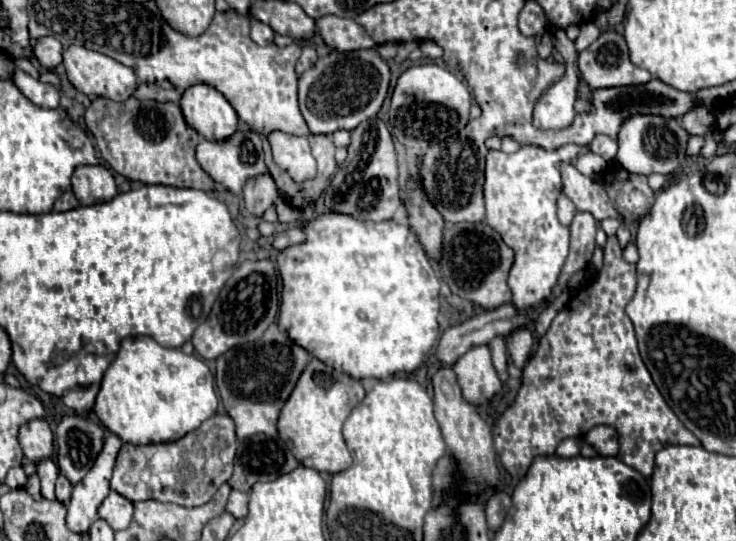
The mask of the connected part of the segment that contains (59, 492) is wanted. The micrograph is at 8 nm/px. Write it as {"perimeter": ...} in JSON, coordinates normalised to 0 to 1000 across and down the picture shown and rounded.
{"perimeter":[[[79,876],[79,887],[76,887],[76,921],[84,932],[92,932],[95,917],[98,917],[98,891],[92,891],[92,884],[87,884],[87,876]]]}

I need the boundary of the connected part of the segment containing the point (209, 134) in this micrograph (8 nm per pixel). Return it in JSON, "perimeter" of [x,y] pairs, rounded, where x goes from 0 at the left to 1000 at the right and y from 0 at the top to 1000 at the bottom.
{"perimeter":[[[264,155],[250,166],[245,200],[255,233],[288,262],[313,255],[323,233],[323,211],[313,189],[283,155]]]}

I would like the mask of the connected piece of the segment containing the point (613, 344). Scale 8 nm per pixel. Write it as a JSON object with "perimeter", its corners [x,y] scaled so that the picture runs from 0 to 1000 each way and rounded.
{"perimeter":[[[826,436],[826,447],[821,455],[821,492],[815,495],[810,518],[802,521],[796,536],[788,536],[785,543],[780,543],[774,558],[766,566],[766,573],[755,580],[745,614],[731,628],[731,643],[712,680],[707,736],[701,732],[701,743],[685,758],[677,784],[671,787],[671,799],[668,799],[671,832],[679,843],[682,861],[696,880],[709,884],[717,861],[723,858],[726,843],[753,839],[755,824],[766,810],[777,810],[777,806],[791,810],[804,787],[813,787],[813,784],[826,784],[837,791],[840,817],[842,817],[840,847],[875,880],[886,876],[889,839],[897,828],[908,821],[938,824],[951,821],[951,813],[927,787],[918,765],[908,754],[908,747],[902,743],[899,728],[889,713],[883,688],[878,684],[867,654],[861,603],[848,577],[848,566],[861,547],[861,536],[864,536],[864,492],[848,484],[840,440]]]}

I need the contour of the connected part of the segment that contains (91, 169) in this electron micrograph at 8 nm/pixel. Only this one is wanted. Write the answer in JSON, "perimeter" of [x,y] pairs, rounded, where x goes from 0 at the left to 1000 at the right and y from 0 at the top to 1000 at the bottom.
{"perimeter":[[[139,303],[106,307],[98,325],[98,351],[114,381],[130,373],[149,373],[160,359],[152,314]]]}

